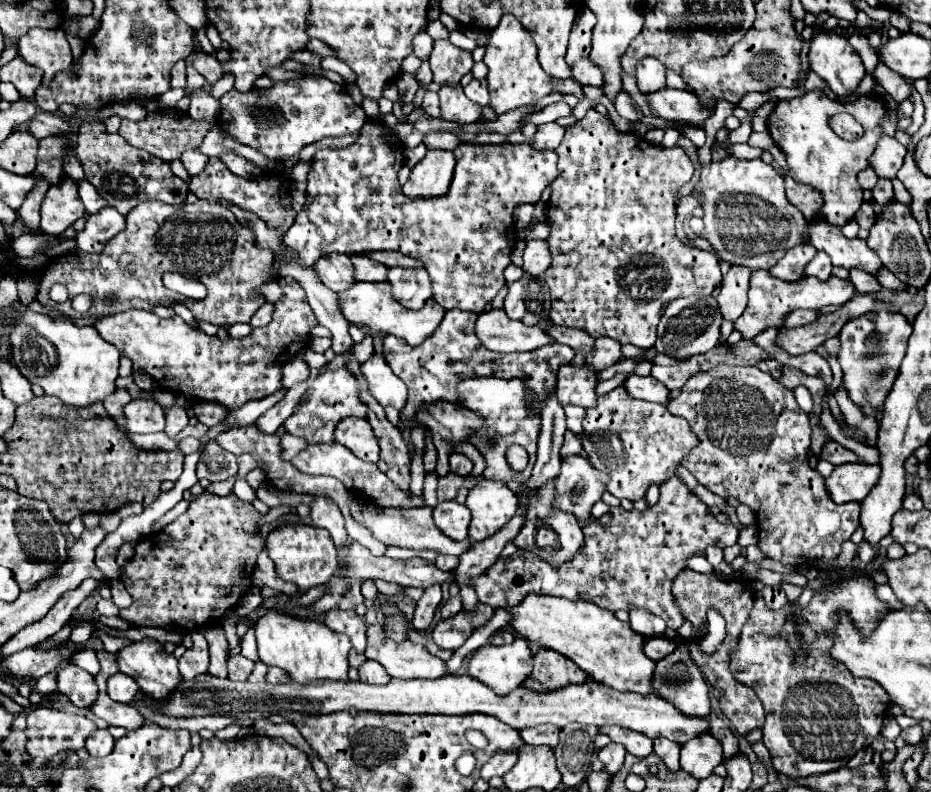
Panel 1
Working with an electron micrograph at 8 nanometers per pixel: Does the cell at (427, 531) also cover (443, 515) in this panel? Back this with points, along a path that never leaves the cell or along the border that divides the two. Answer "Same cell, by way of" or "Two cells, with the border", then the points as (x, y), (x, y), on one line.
Two cells, with the border (432, 507), (434, 523), (436, 523), (438, 529), (444, 535), (447, 535), (455, 542), (461, 542), (469, 538)

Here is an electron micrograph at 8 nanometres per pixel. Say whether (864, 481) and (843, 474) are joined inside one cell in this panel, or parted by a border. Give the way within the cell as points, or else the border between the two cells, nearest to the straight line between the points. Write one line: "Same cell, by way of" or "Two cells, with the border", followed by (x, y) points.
Same cell, by way of (854, 476)

